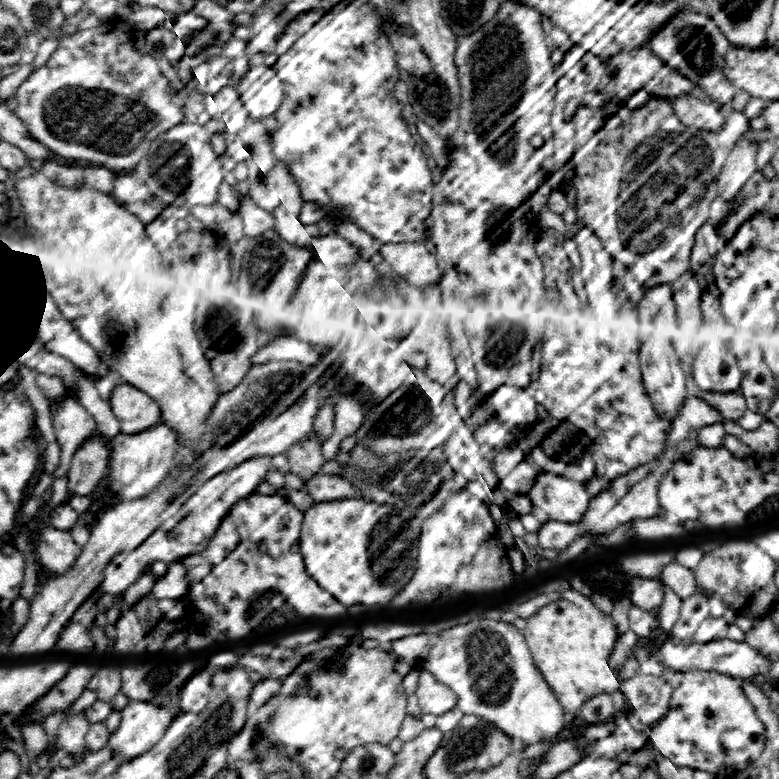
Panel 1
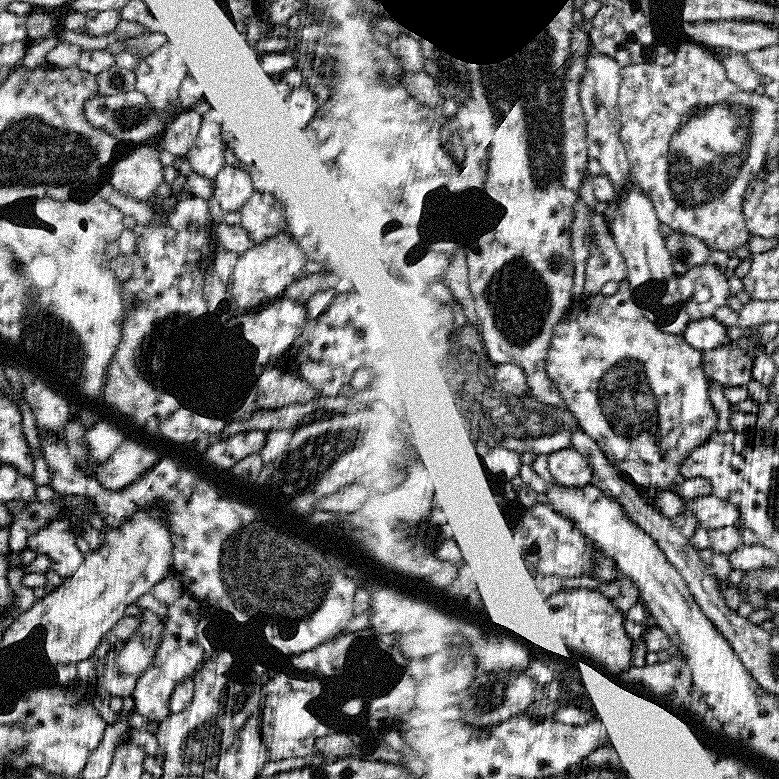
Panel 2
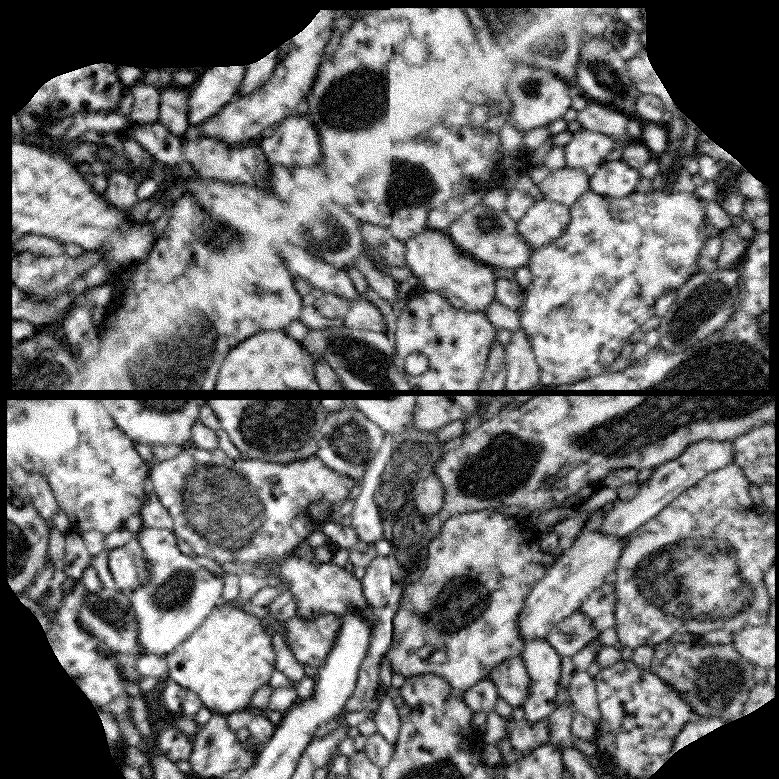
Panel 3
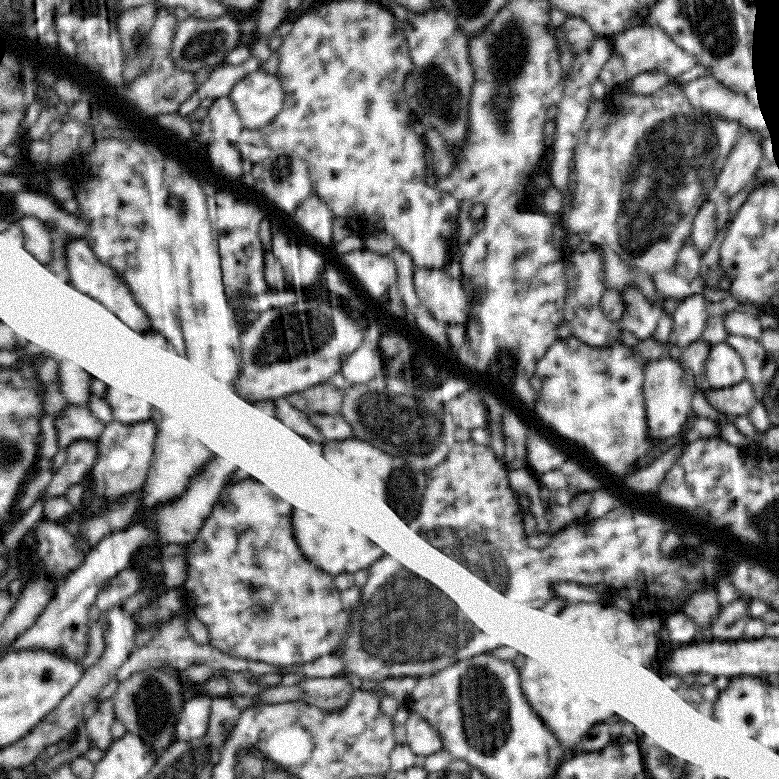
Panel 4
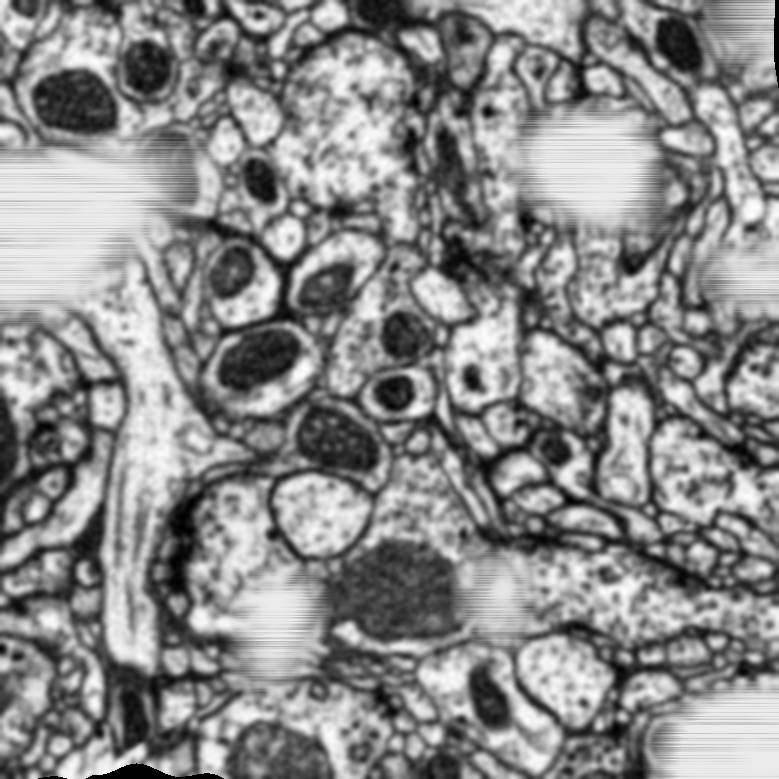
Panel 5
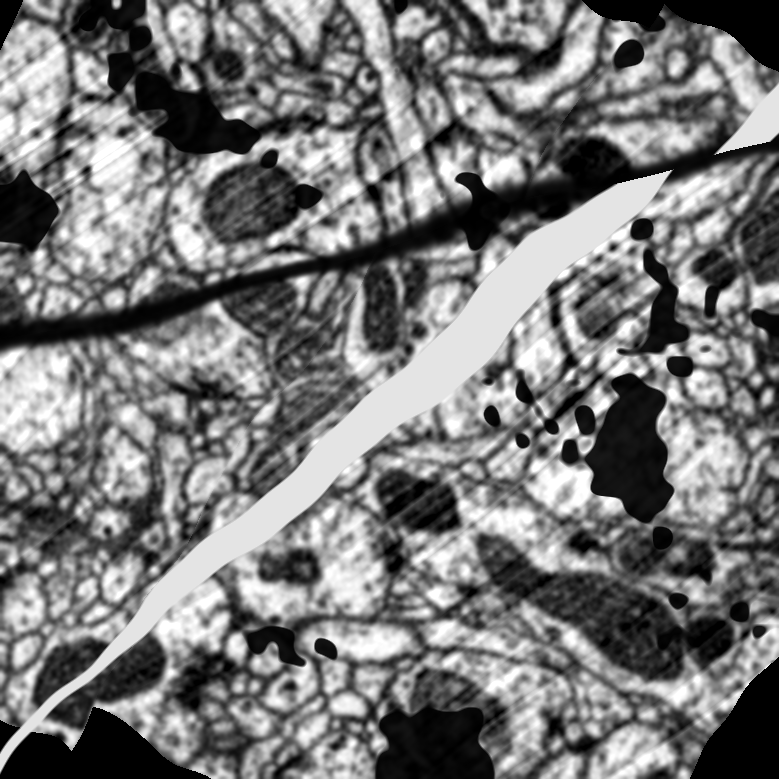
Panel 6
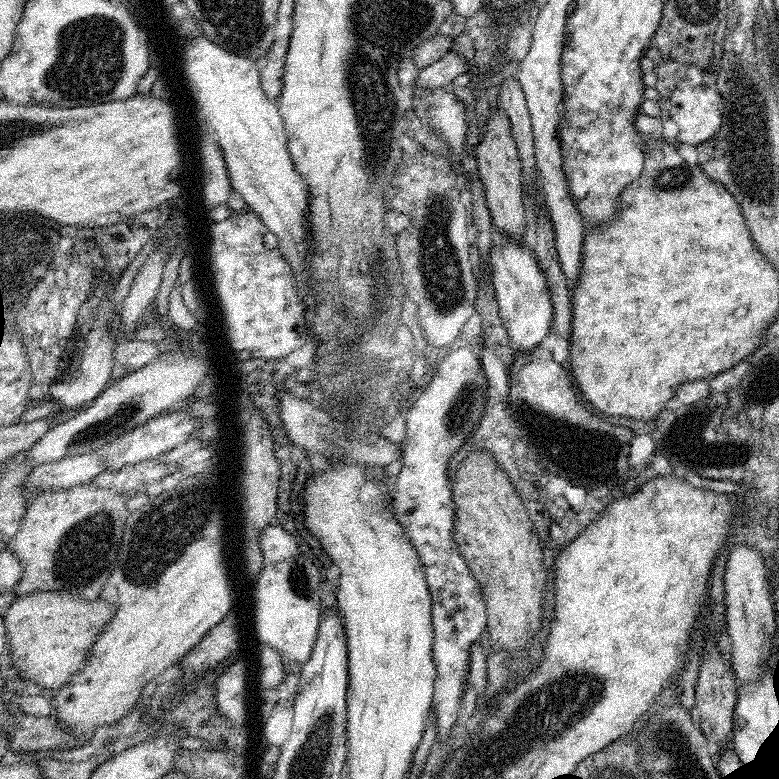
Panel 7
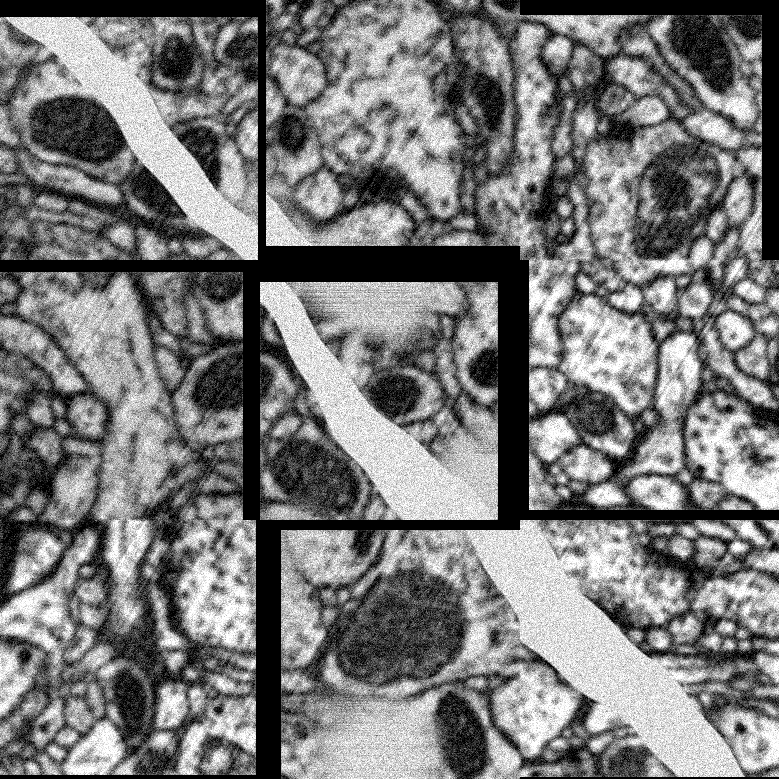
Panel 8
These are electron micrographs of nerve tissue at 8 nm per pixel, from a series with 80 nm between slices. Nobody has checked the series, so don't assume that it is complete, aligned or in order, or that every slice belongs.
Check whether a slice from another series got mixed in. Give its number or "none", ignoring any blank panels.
7

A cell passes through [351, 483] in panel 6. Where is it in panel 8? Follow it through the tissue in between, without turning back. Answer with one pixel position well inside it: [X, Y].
[545, 385]

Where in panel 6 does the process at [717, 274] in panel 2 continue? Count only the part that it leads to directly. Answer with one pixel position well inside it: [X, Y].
[336, 676]

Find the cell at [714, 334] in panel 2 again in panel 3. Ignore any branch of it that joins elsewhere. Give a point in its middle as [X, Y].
[542, 665]

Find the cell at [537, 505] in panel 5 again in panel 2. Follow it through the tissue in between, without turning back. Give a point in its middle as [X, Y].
[571, 468]

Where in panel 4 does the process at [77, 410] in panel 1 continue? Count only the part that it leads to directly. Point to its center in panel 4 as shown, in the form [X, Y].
[76, 422]

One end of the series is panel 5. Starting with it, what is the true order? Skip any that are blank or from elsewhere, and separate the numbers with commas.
5, 8, 4, 1, 6, 3, 2

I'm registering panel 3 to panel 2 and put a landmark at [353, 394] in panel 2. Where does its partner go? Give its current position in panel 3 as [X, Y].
[404, 365]

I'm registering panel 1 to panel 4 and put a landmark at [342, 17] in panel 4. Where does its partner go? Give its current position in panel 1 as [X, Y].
[336, 21]

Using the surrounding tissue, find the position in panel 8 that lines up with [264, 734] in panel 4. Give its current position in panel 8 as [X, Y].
[233, 725]

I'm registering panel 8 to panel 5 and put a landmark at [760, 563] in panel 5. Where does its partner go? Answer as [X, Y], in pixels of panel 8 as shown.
[762, 553]

